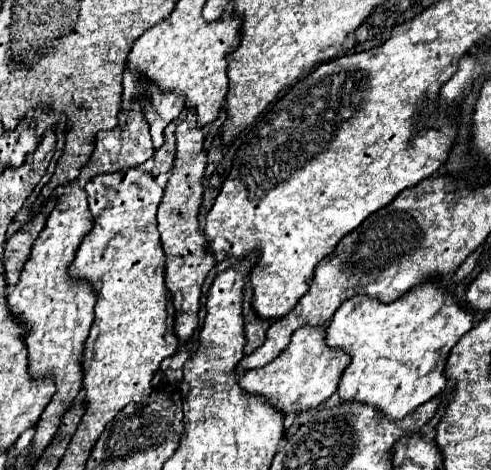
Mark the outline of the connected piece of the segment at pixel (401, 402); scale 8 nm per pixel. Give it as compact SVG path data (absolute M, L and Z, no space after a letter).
M437 281L421 283L417 289L411 289L411 293L405 293L401 299L389 305L379 303L365 295L355 295L337 309L337 313L333 315L333 319L325 329L325 343L331 349L341 349L351 355L351 363L343 371L337 387L341 403L371 405L375 411L383 413L389 421L403 419L405 415L415 411L419 405L431 401L445 389L447 379L443 375L443 365L447 361L447 355L471 327L473 327L471 311L459 307L449 293L439 289Z

